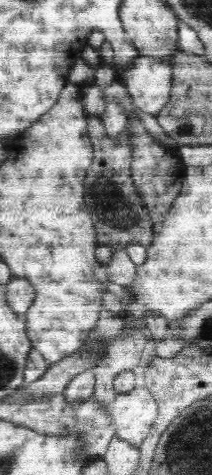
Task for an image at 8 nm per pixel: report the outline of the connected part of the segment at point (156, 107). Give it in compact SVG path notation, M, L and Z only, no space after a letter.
M140 55L131 67L132 69L117 74L117 79L127 86L140 111L157 117L171 97L174 79L172 67L168 63L156 63Z

